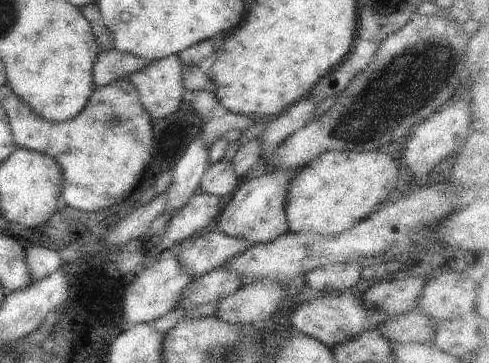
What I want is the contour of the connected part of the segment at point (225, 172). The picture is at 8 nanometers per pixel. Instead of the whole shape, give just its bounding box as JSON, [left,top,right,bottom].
[199,158,238,198]

